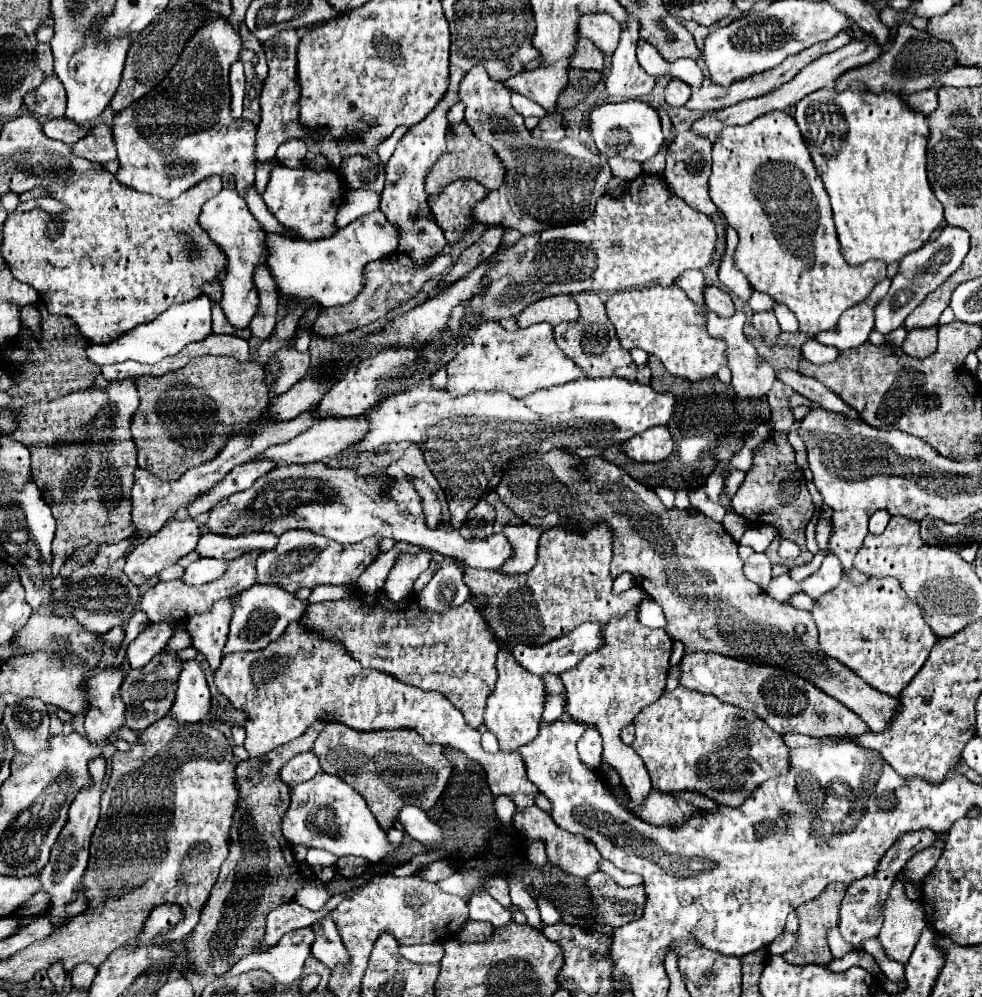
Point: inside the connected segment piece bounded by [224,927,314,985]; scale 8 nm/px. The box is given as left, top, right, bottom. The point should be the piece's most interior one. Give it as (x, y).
(285, 961)

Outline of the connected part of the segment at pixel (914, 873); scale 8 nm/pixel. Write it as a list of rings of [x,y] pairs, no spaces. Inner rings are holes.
[[[938,835],[936,845],[916,853],[916,857],[912,857],[912,861],[908,861],[908,865],[904,867],[904,877],[906,879],[912,877],[912,881],[922,881],[930,873],[930,869],[936,865],[936,861],[940,859],[942,845],[944,845],[944,837]]]

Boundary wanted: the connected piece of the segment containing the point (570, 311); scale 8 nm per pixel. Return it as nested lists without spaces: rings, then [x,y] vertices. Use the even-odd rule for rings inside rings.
[[[554,295],[554,297],[544,297],[534,305],[528,305],[524,311],[520,311],[516,315],[516,325],[518,327],[530,327],[536,323],[560,325],[560,323],[572,323],[576,321],[576,317],[578,317],[578,309],[572,297]]]

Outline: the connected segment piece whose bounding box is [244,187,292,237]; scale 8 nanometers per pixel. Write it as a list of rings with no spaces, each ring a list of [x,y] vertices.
[[[254,187],[248,189],[248,193],[246,193],[244,199],[246,199],[246,203],[248,203],[250,213],[254,215],[254,219],[260,223],[260,227],[262,227],[266,233],[278,233],[278,235],[284,235],[284,237],[292,237],[292,233],[290,233],[288,229],[284,229],[284,227],[276,221],[276,217],[268,211],[264,199],[256,193]]]

